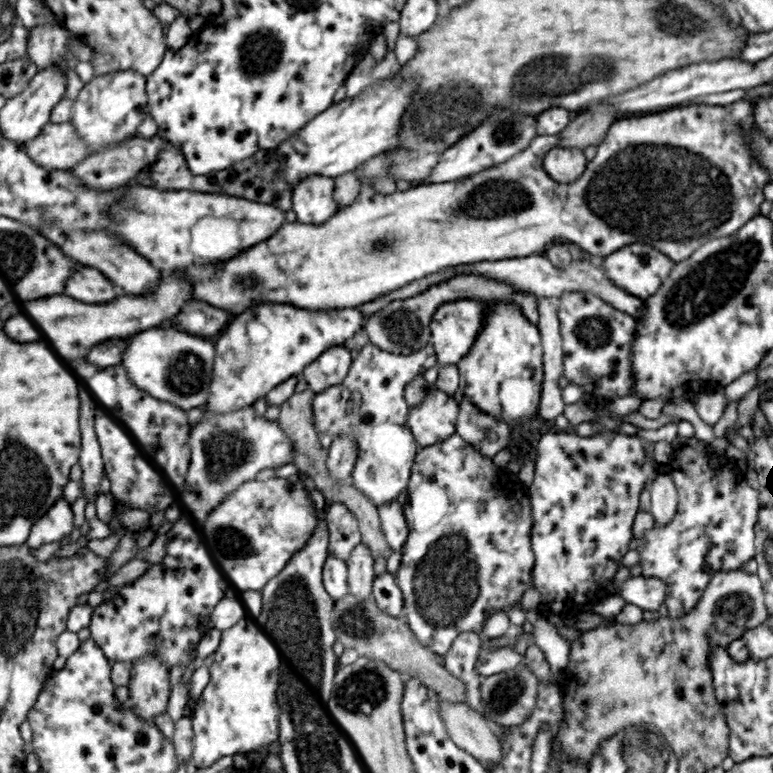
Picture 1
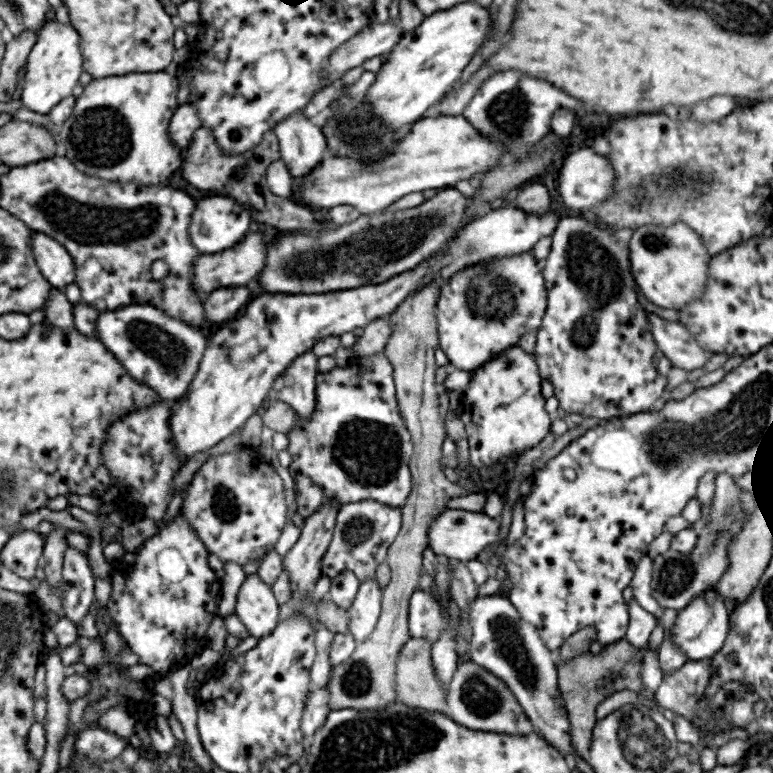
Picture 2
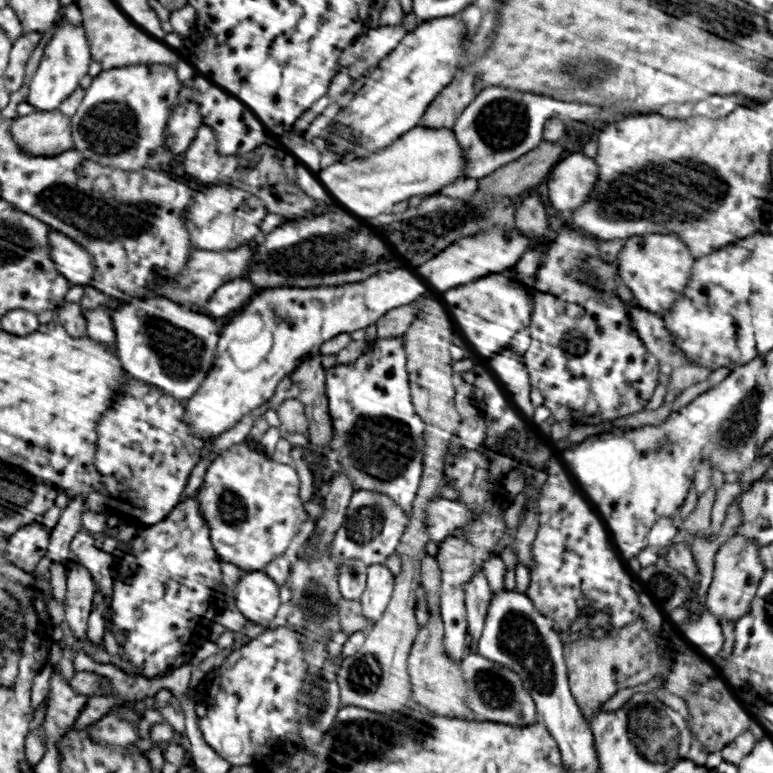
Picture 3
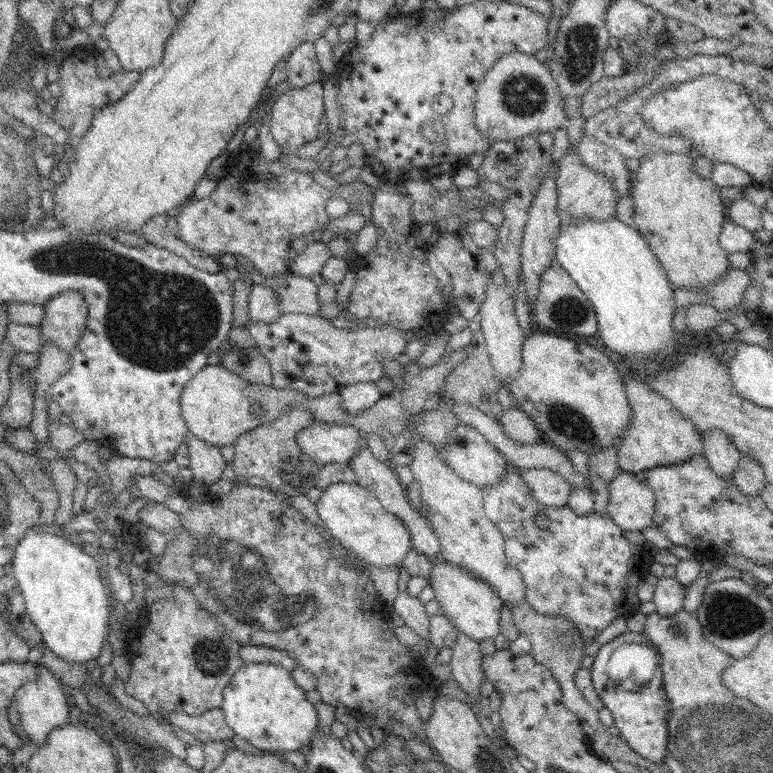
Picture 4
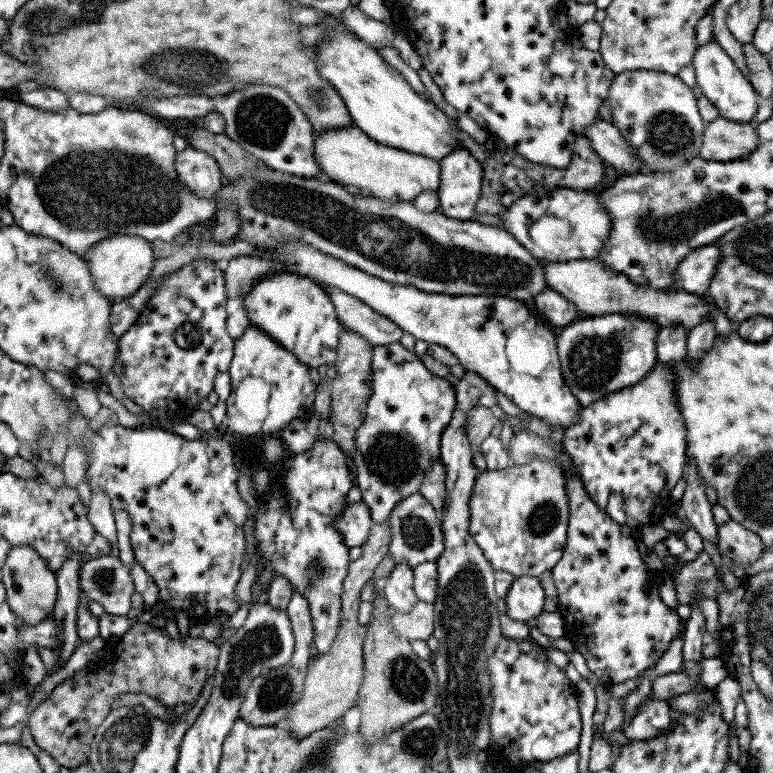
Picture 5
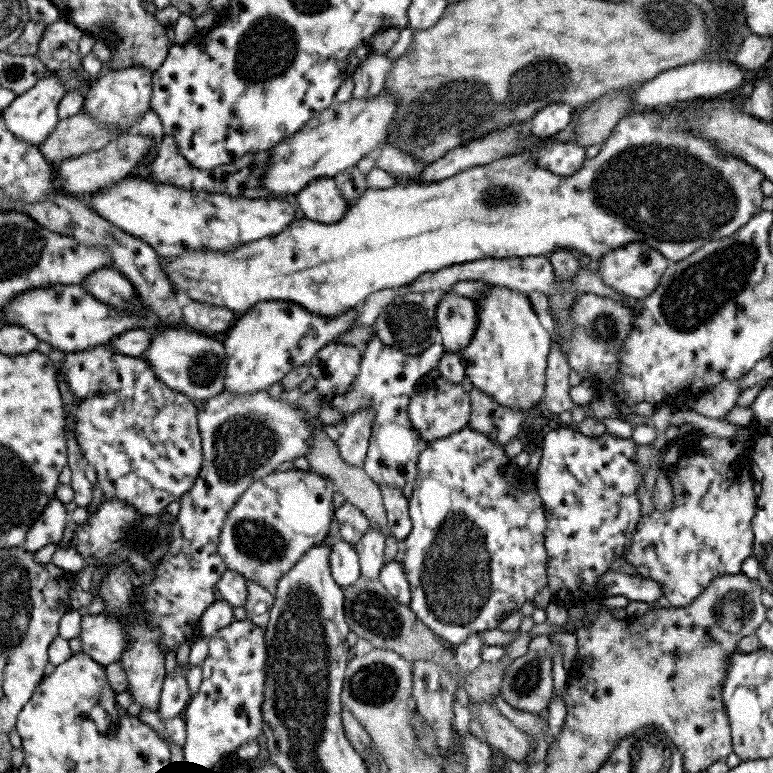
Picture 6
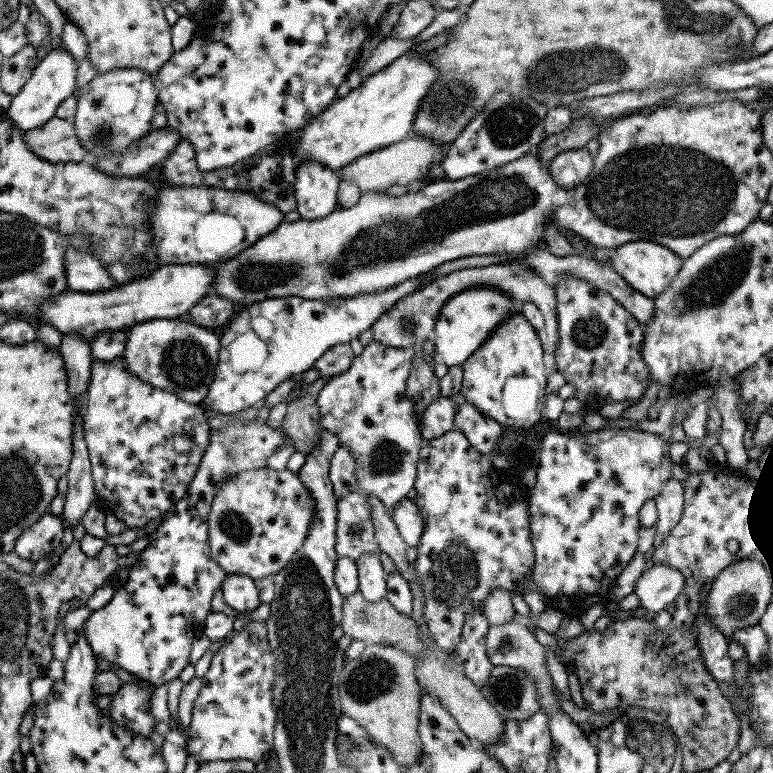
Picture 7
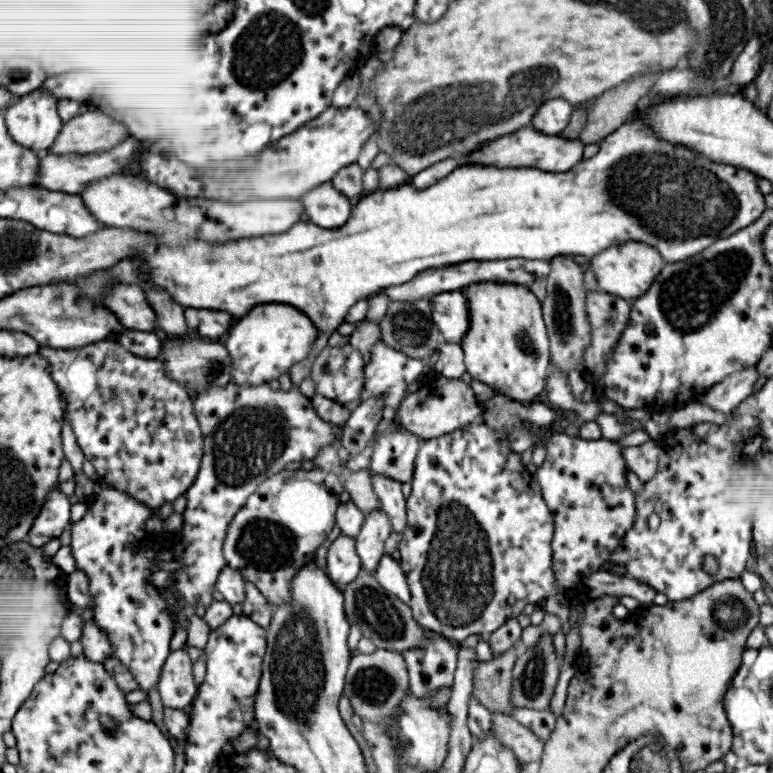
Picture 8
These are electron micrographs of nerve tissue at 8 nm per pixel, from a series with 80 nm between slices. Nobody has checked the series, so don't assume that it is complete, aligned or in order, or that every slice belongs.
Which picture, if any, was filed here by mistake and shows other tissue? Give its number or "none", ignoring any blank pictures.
4

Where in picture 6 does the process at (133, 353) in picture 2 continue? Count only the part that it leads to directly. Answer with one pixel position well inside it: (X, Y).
(194, 365)

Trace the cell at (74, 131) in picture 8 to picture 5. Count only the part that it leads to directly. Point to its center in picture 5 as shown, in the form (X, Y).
(724, 140)

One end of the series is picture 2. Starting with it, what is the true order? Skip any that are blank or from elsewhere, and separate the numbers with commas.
2, 3, 5, 7, 1, 6, 8

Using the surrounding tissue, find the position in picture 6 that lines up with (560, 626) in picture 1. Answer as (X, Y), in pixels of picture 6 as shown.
(568, 620)

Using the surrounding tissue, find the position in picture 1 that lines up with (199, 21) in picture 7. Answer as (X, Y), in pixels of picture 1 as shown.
(194, 25)

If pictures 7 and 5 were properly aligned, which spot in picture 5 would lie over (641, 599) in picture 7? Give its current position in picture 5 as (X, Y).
(131, 599)

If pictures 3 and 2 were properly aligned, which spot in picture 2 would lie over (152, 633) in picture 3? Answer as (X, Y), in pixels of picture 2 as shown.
(149, 636)

